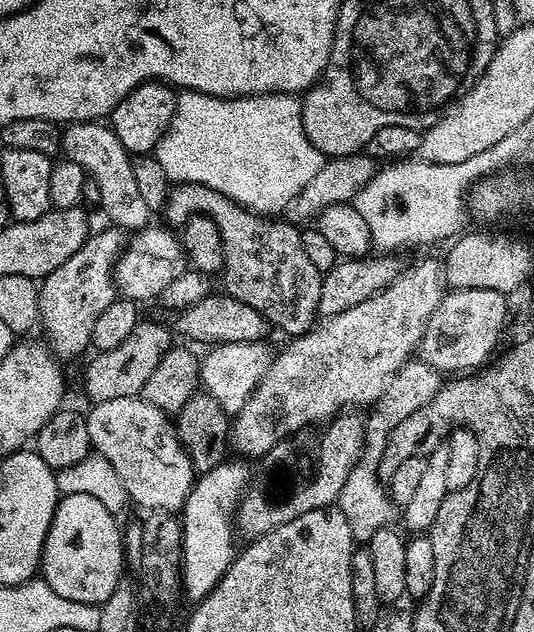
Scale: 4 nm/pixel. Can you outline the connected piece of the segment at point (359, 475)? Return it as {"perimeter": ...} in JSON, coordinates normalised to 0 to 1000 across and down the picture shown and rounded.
{"perimeter":[[[775,565],[758,574],[747,590],[725,609],[706,636],[697,639],[693,657],[684,663],[684,703],[680,718],[657,742],[642,774],[635,780],[629,801],[637,802],[642,818],[650,818],[650,831],[657,831],[657,843],[670,861],[689,861],[691,853],[702,850],[702,843],[723,839],[736,821],[740,797],[728,788],[723,766],[706,756],[706,728],[713,726],[717,710],[725,710],[725,691],[768,653],[777,653],[785,641],[800,641],[815,622],[830,611],[828,589],[816,587],[807,578],[800,578],[787,565]]]}

